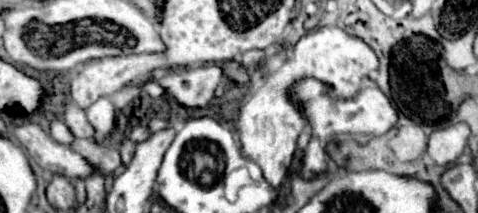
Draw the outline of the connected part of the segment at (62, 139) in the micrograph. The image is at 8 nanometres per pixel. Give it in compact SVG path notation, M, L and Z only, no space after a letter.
M60 119L52 121L52 125L50 125L50 135L52 135L54 141L58 141L58 143L62 143L62 145L70 145L70 143L74 141L74 135L72 135L70 129L66 127L66 123L60 121Z

